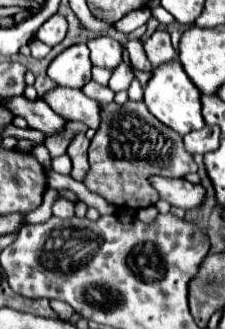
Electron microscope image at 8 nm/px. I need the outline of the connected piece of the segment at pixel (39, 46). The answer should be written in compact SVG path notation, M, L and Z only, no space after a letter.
M33 38L33 39L34 40L28 43L31 50L31 55L37 59L39 58L41 59L47 56L48 53L51 51L51 47L49 47L48 45L45 45L40 40L37 40L37 38Z

